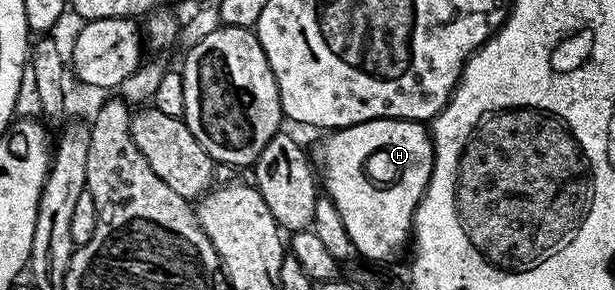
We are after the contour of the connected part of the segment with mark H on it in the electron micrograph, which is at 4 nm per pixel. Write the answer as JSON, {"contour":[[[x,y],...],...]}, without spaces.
{"contour":[[[375,118],[369,122],[362,124],[354,124],[347,126],[341,130],[331,131],[327,135],[328,138],[324,142],[324,174],[322,170],[322,186],[326,189],[327,197],[331,198],[337,204],[345,204],[344,202],[352,202],[356,198],[355,190],[360,190],[360,230],[364,233],[364,250],[363,257],[371,258],[374,262],[387,263],[388,258],[392,258],[404,245],[409,245],[410,235],[413,233],[412,218],[416,214],[418,204],[422,200],[422,196],[428,187],[428,181],[432,175],[432,136],[429,127],[423,122],[409,122],[402,118]]]}

